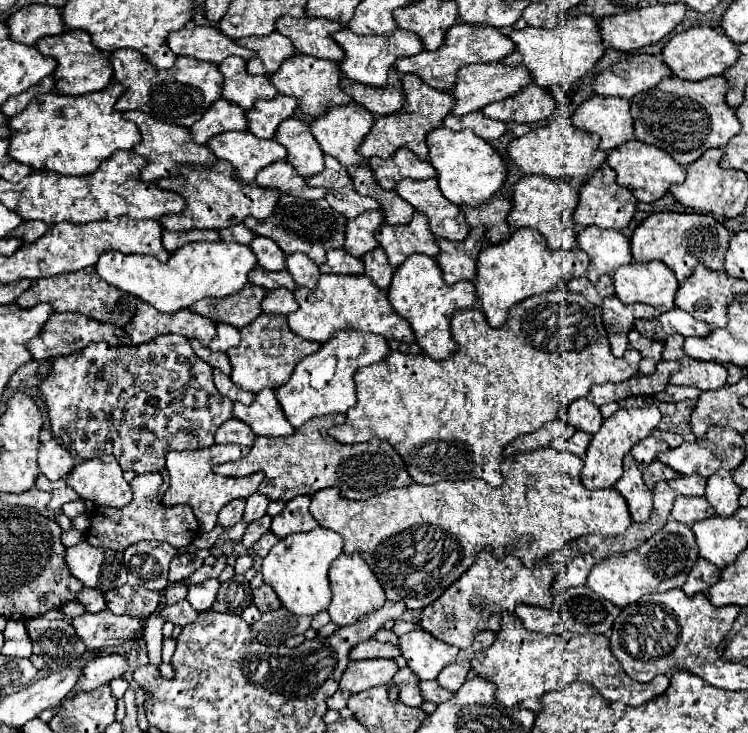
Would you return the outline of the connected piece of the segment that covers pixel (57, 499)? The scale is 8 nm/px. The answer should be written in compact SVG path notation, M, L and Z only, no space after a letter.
M38 476L38 480L36 480L36 488L38 490L46 490L46 492L50 492L52 494L52 500L48 502L48 508L50 510L60 510L66 502L72 502L72 500L78 500L80 496L66 484L66 480L56 480L56 482L52 482L52 480L48 480L46 476Z

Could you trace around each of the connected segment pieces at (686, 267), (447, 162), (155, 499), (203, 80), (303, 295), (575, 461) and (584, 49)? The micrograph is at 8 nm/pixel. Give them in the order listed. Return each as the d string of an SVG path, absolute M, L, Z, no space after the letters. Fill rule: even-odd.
M658 212L648 216L632 234L630 250L636 262L660 260L670 266L682 284L696 266L706 266L708 270L722 270L724 252L730 242L730 232L714 220L714 216L702 214L678 214L678 212Z
M444 126L432 130L426 136L426 144L430 150L430 164L438 172L438 186L442 194L454 202L454 204L468 204L468 206L480 206L490 200L492 194L496 194L506 178L506 166L500 158L500 154L480 136L476 136L470 130L454 132Z
M158 472L138 474L130 482L134 498L126 508L114 510L114 508L96 506L90 514L92 524L86 530L86 542L90 542L92 546L102 546L102 548L112 548L112 550L126 550L130 544L136 544L136 542L142 542L142 540L168 542L174 548L188 546L190 540L194 540L200 532L198 520L196 520L192 508L188 505L162 506L160 484L162 484L162 476Z
M116 50L108 58L112 70L114 70L114 80L120 82L126 92L118 98L116 110L126 112L126 110L140 110L156 120L176 124L190 128L202 112L210 108L212 102L220 98L222 92L222 82L224 78L218 72L218 66L212 62L198 62L194 58L176 58L176 64L168 70L156 70L152 68L142 56L134 50Z
M322 274L318 280L318 286L314 290L308 288L296 288L294 290L298 310L290 312L288 326L290 330L312 342L328 342L336 330L352 328L362 332L380 334L386 340L402 340L406 344L414 342L414 332L410 324L406 324L404 318L398 318L398 314L392 310L386 292L378 290L372 280L368 280L364 274L350 276L350 274Z
M538 448L532 452L520 452L508 462L508 474L504 482L494 488L480 478L460 480L460 482L436 482L430 486L408 484L404 488L392 488L368 500L346 500L340 496L338 488L322 488L314 494L310 504L310 514L322 528L334 530L344 538L344 554L360 552L370 570L382 584L386 598L394 602L404 602L410 610L422 610L440 594L456 582L476 560L482 548L490 548L496 558L508 554L518 556L526 566L542 560L550 552L562 548L564 542L576 540L590 532L600 532L604 536L618 536L630 524L630 512L626 500L614 490L588 490L580 482L582 460L568 452L558 452L554 448Z
M586 14L560 20L560 24L552 30L534 28L534 26L526 26L524 30L512 30L508 38L516 44L516 48L510 56L504 56L500 62L508 66L524 66L530 72L532 82L542 88L548 88L552 84L576 82L588 70L592 70L604 54L604 44L598 32L598 24L592 16Z

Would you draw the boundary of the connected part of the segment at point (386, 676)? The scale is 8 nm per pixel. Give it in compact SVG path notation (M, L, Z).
M352 660L342 674L338 686L346 692L364 692L374 686L390 684L394 674L398 672L398 666L394 660Z

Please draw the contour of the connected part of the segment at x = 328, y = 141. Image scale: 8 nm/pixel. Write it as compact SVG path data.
M352 102L352 104L346 104L346 106L328 108L320 118L316 118L310 124L310 132L320 142L320 148L322 148L324 154L334 156L344 166L352 166L352 164L366 164L368 162L366 158L362 158L358 154L358 146L362 144L362 138L370 132L372 124L374 124L374 114L368 112L366 108L362 108L360 104Z

